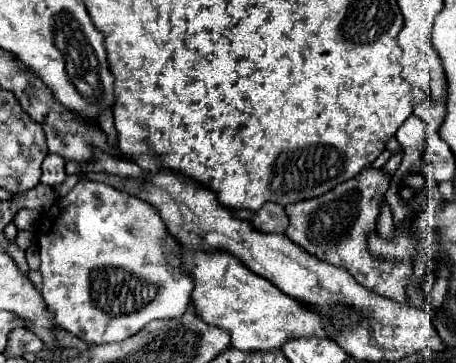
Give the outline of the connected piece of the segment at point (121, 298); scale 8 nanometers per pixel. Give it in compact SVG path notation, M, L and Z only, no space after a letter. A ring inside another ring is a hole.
M83 176L55 208L55 218L43 220L37 230L41 246L39 270L43 276L43 298L67 332L89 344L109 344L137 334L151 320L171 320L185 314L193 280L181 268L181 250L175 238L147 202Z

